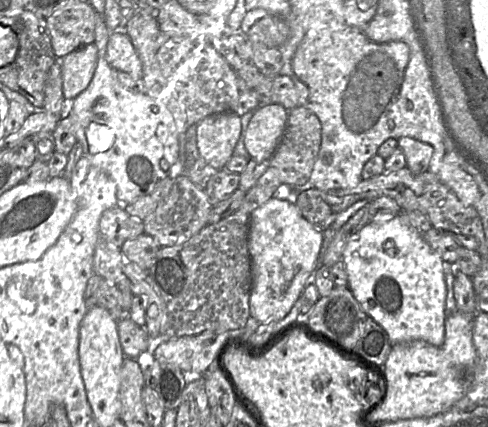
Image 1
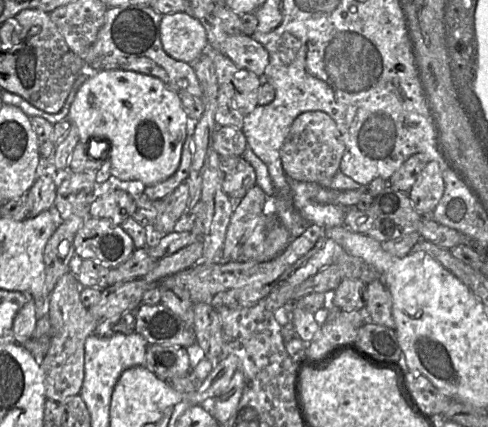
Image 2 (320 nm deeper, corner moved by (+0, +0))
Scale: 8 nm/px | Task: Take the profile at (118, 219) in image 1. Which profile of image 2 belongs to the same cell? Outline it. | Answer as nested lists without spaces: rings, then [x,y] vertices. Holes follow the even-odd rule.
[[[113,190],[97,197],[91,204],[89,217],[107,219],[121,225],[129,217],[133,217],[135,199],[124,190]]]

